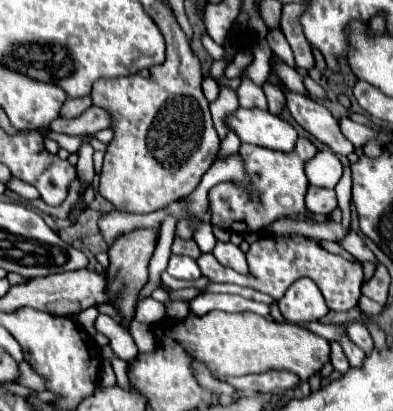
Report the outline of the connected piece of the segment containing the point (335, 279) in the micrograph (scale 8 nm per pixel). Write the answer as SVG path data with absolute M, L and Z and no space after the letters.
M294 234L294 236L266 236L250 244L248 250L248 274L238 274L232 268L222 266L212 254L202 254L196 264L200 266L200 272L210 282L234 282L234 284L253 288L272 296L278 301L294 280L298 278L310 278L320 289L326 306L336 312L350 310L360 300L360 286L362 286L362 264L360 262L348 262L346 258L332 254L324 250L314 238Z

